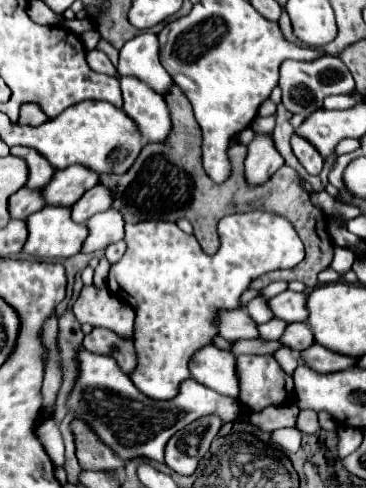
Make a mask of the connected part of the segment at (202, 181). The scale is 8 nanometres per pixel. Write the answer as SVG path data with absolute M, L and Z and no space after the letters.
M171 86L169 92L165 94L165 102L169 106L169 112L171 112L171 132L167 136L165 142L155 142L155 144L145 144L145 148L141 150L139 158L135 160L135 164L125 172L125 174L103 174L101 176L101 184L113 188L115 192L115 202L113 202L113 208L119 210L125 218L125 222L143 222L143 220L165 220L165 222L177 222L179 218L187 218L193 228L195 228L195 234L197 234L197 240L201 244L201 248L205 250L205 254L215 254L217 252L217 246L219 246L219 236L217 236L217 230L215 230L215 224L219 222L219 218L223 216L229 216L231 214L231 202L233 202L233 214L237 212L247 212L247 210L257 210L257 208L263 208L263 210L271 210L271 212L277 212L281 216L285 216L297 230L297 234L301 236L303 244L305 244L305 258L295 266L295 268L289 268L289 270L275 270L275 272L267 272L265 276L257 278L253 282L251 288L265 288L269 286L271 282L277 282L277 280L285 280L285 282L291 282L291 280L299 280L303 282L305 286L309 288L315 288L317 286L317 274L321 270L325 270L331 260L333 260L333 242L329 238L329 232L327 232L327 220L325 220L325 214L321 208L317 208L311 200L309 200L309 194L301 188L299 184L299 176L293 168L289 166L281 166L281 170L277 170L263 186L253 186L245 180L243 176L243 160L245 160L245 154L247 154L247 146L243 144L233 144L229 148L229 160L233 162L233 172L229 176L227 182L223 184L213 184L213 180L205 174L203 170L203 164L201 164L201 130L197 128L197 120L193 118L193 110L191 110L191 104L187 100L187 96L181 92L179 86Z

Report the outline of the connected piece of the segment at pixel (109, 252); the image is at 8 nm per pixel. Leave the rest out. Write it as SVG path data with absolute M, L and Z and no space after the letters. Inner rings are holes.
M121 240L121 242L113 242L113 244L109 244L107 248L105 248L105 256L107 256L107 260L113 264L113 262L117 262L121 256L125 253L126 243Z

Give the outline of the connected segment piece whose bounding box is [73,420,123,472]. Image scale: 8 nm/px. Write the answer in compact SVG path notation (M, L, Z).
M83 420L73 422L73 434L75 434L75 444L77 444L77 458L83 470L121 470L123 460L117 458L117 454L107 448L107 444L93 434L91 426Z

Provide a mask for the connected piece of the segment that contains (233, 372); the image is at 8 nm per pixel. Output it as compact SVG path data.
M205 346L193 356L189 370L199 384L225 396L239 396L237 356L233 352L217 346Z

